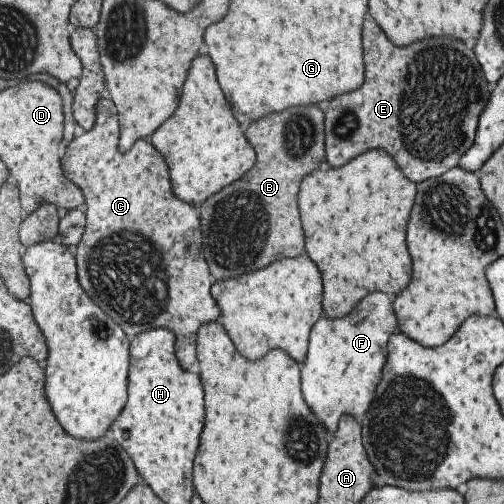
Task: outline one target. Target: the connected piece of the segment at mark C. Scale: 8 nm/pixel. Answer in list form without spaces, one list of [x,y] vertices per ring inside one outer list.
[[[101,97],[95,107],[95,120],[93,128],[89,132],[83,132],[81,136],[76,136],[67,144],[63,156],[60,159],[61,170],[63,176],[73,182],[79,190],[81,190],[85,200],[85,230],[81,235],[79,244],[73,249],[76,264],[76,279],[86,295],[93,301],[125,334],[128,338],[137,336],[137,332],[145,332],[145,328],[166,328],[171,331],[175,337],[174,355],[177,364],[181,370],[187,370],[193,362],[195,362],[195,343],[197,338],[197,330],[201,324],[205,322],[216,322],[219,314],[219,307],[215,304],[215,300],[211,298],[210,288],[214,282],[213,277],[207,270],[205,258],[201,256],[201,232],[199,232],[199,216],[197,216],[197,207],[187,202],[177,200],[169,190],[171,190],[171,182],[169,182],[169,174],[167,174],[167,166],[161,158],[161,154],[145,140],[137,140],[131,148],[123,154],[119,154],[117,150],[118,144],[118,123],[115,117],[115,108],[113,102],[107,97]]]

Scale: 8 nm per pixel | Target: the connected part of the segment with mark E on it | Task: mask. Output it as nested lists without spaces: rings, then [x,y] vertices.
[[[369,14],[363,22],[361,40],[365,62],[363,84],[353,92],[331,98],[325,108],[325,158],[329,166],[343,166],[359,152],[365,152],[369,148],[385,148],[385,152],[389,152],[389,156],[397,160],[397,166],[411,182],[421,182],[457,167],[459,156],[473,142],[477,116],[485,108],[490,93],[490,86],[481,74],[471,48],[453,38],[425,38],[397,48],[385,38],[385,34],[379,30],[373,18],[369,18]]]

